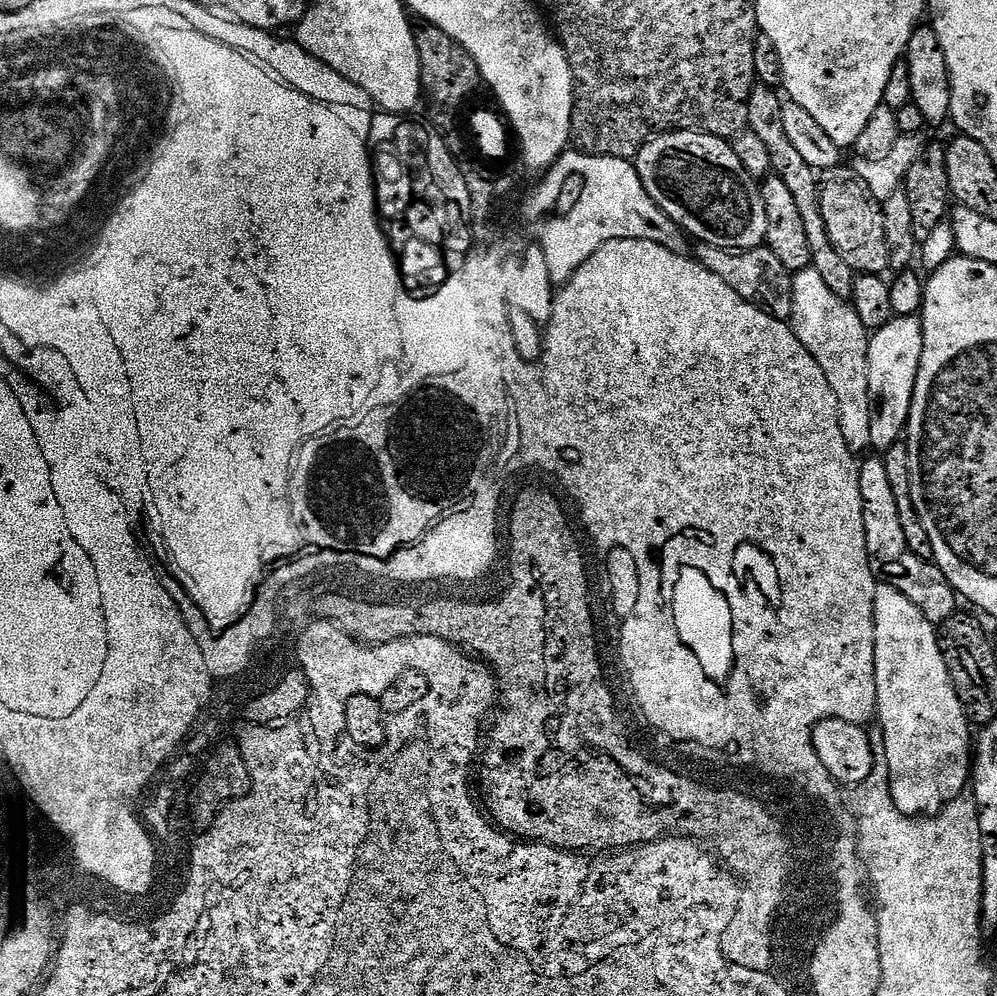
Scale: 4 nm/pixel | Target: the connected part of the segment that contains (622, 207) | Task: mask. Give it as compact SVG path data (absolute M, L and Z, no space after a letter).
M575 150L565 151L552 164L552 167L543 173L544 181L536 187L536 216L530 222L534 234L538 234L540 251L546 258L548 277L553 285L563 286L568 279L579 270L606 242L615 240L645 240L658 242L666 246L666 250L681 254L689 251L689 237L683 228L671 220L646 194L646 186L642 186L642 178L638 174L632 160L610 158L609 156L588 156L584 152Z

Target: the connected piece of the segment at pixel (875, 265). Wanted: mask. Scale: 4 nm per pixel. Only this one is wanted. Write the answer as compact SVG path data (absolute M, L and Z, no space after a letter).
M844 167L829 168L818 180L820 209L826 222L826 234L834 250L838 250L842 258L846 258L853 272L879 276L887 273L890 268L884 210L881 201L874 198L870 186L866 186L866 182L858 178L855 167Z

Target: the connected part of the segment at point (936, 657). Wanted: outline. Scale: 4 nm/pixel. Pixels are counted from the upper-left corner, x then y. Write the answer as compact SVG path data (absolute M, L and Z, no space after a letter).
M877 583L874 594L876 645L876 714L878 727L885 736L886 766L894 806L907 816L935 816L954 798L966 792L973 767L974 732L968 715L952 685L944 655L940 649L937 625L925 618L922 610L894 586Z

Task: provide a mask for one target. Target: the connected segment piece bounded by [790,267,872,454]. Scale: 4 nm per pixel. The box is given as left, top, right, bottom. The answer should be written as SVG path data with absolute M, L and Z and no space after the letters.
M807 268L795 273L792 277L792 293L794 306L790 327L793 334L810 350L814 362L822 366L822 374L826 374L826 382L830 382L830 390L838 398L842 438L846 438L846 446L854 454L869 451L870 418L870 378L868 377L868 338L870 332L864 328L861 318L849 301L838 298L822 274L816 268Z

